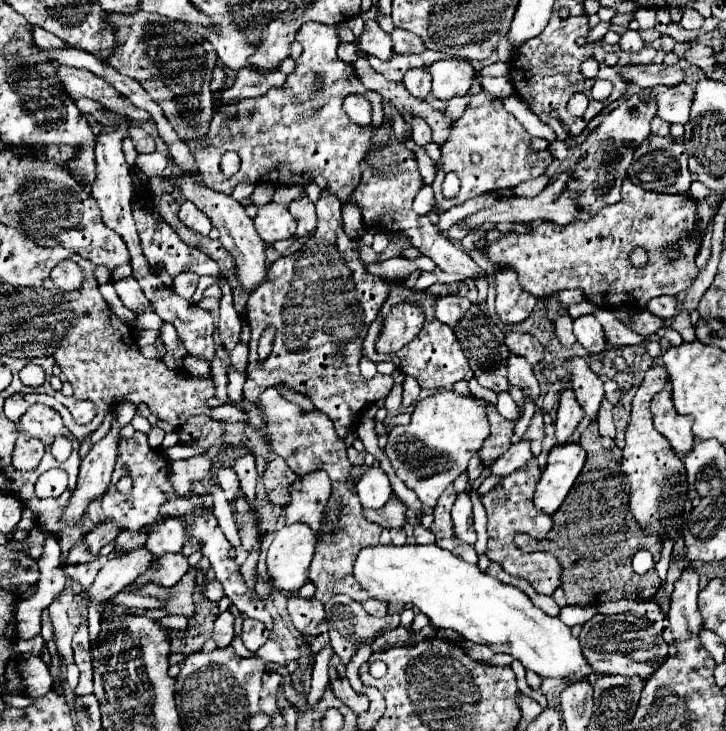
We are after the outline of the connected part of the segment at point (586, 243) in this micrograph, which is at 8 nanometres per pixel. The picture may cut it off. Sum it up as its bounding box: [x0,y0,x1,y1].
[484,179,700,311]

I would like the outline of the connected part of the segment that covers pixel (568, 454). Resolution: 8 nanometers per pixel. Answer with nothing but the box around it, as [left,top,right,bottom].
[534,443,584,515]

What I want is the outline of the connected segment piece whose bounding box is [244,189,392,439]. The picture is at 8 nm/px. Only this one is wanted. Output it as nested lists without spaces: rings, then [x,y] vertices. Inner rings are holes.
[[[322,191],[322,197],[316,201],[316,213],[318,213],[318,227],[316,231],[308,237],[308,241],[302,245],[300,251],[280,257],[270,265],[268,279],[258,287],[250,297],[246,305],[246,323],[252,329],[252,341],[250,341],[250,363],[246,369],[246,375],[254,381],[254,385],[244,385],[244,397],[250,401],[258,401],[258,395],[266,387],[274,387],[278,383],[288,385],[292,391],[306,395],[320,411],[324,411],[332,421],[334,427],[338,429],[338,435],[344,439],[346,433],[352,429],[354,423],[360,419],[360,411],[378,399],[384,399],[390,389],[392,389],[392,377],[390,375],[380,375],[376,373],[374,379],[364,379],[358,369],[358,355],[362,355],[362,341],[368,333],[370,323],[376,319],[380,313],[384,301],[388,299],[390,293],[390,283],[378,275],[368,273],[366,263],[362,263],[360,253],[358,253],[358,241],[348,237],[342,227],[342,217],[340,217],[342,203],[330,195],[330,191]],[[266,327],[276,329],[276,337],[272,343],[272,353],[264,359],[262,365],[258,365],[258,339],[266,331]],[[334,351],[342,351],[346,355],[346,361],[342,363],[340,369],[330,367],[330,363],[322,363],[324,359],[330,357]]]

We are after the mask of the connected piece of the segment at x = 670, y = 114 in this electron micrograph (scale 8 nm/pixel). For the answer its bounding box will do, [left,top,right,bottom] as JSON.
[650,83,694,125]

